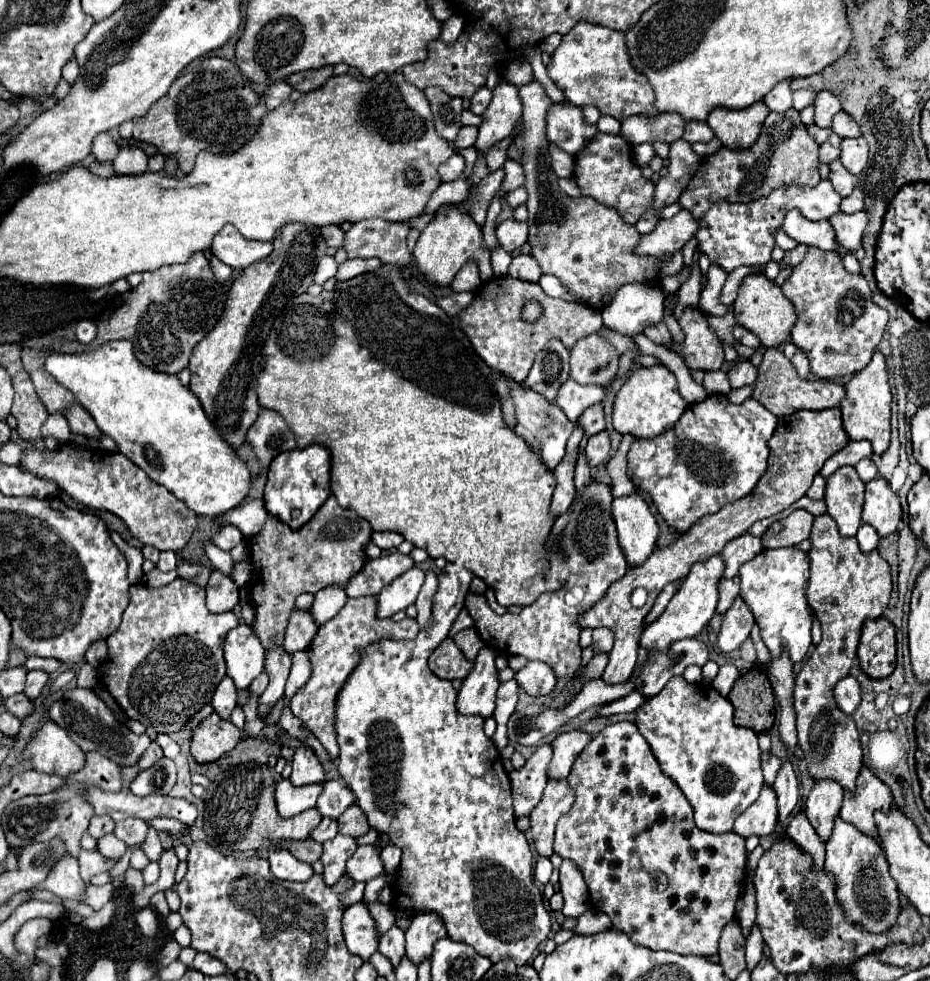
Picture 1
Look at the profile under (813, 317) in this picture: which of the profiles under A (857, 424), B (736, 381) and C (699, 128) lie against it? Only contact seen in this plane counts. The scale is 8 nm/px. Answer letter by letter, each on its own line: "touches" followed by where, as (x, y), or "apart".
A: touches (866, 364)
B: apart
C: apart

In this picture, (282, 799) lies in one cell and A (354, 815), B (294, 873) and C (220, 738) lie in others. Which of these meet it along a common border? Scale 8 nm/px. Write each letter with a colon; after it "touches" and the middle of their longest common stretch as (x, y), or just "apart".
A: apart
B: apart
C: apart

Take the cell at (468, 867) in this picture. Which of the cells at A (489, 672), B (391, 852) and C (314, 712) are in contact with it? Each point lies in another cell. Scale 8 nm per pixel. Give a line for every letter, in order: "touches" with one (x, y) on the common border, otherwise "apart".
A: touches (460, 713)
B: touches (401, 855)
C: touches (349, 676)

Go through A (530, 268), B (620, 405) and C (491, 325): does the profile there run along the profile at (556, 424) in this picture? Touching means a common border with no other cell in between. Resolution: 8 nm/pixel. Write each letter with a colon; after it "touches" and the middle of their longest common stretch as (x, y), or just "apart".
A: apart
B: apart
C: touches (511, 377)

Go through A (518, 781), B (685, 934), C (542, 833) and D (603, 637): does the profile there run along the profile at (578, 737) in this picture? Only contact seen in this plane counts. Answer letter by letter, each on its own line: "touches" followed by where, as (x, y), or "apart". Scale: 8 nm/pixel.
A: touches (549, 761)
B: touches (577, 757)
C: touches (557, 779)
D: apart

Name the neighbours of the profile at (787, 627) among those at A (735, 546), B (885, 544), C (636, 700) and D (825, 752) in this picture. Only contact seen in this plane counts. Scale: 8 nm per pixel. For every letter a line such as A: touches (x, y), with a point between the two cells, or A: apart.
A: touches (749, 560)
B: apart
C: apart
D: touches (805, 584)

